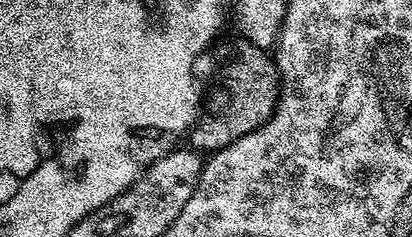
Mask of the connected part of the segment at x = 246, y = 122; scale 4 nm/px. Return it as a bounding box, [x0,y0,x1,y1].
[189,38,279,153]

